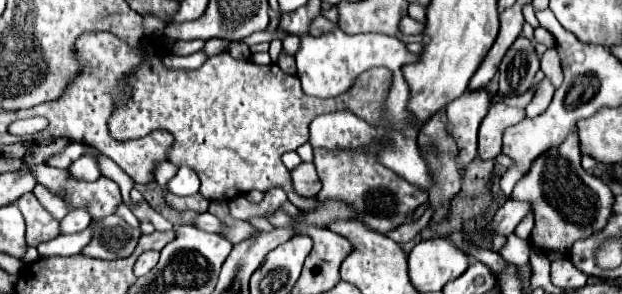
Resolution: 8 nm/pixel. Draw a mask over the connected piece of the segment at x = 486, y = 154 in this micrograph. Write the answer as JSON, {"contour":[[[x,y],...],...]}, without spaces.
{"contour":[[[499,99],[483,119],[479,127],[479,157],[495,159],[503,147],[503,131],[511,125],[517,125],[525,119],[525,109],[507,105],[505,99]]]}

